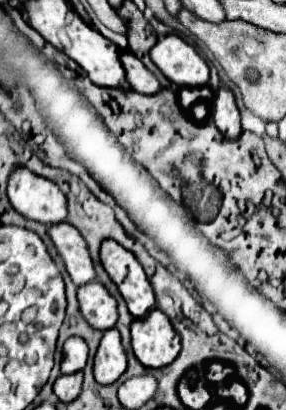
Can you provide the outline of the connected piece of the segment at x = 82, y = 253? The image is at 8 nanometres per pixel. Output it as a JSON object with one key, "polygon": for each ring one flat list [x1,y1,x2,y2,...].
{"polygon":[[67,222,51,224,49,238,53,240,59,256,65,262,65,268,67,268,71,280,77,286,83,286,91,280,95,280,95,270,93,270,93,262,89,258,87,244,83,242,83,236,79,234,79,230,75,226,71,226]]}

